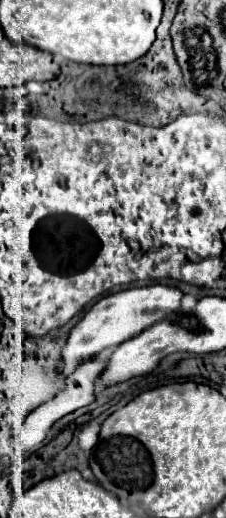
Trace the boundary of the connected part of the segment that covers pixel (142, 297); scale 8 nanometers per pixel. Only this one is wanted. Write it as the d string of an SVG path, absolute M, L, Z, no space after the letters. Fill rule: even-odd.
M165 285L137 287L137 289L119 291L119 293L101 297L95 305L91 305L91 309L81 317L81 321L75 327L71 327L67 343L61 347L61 365L65 365L65 369L73 369L97 357L105 349L111 351L113 347L121 345L123 341L131 339L133 335L141 333L153 323L161 321L165 315L177 311L181 297L183 293L179 289L165 287Z

